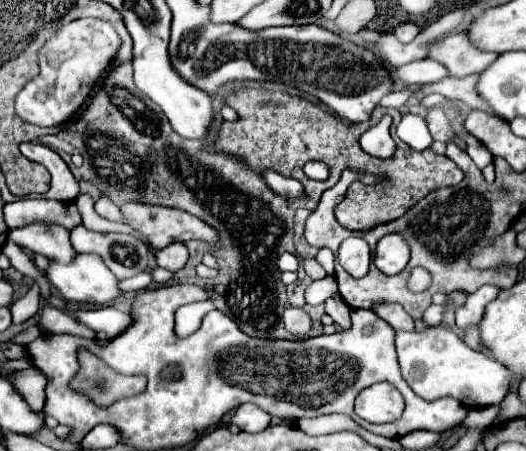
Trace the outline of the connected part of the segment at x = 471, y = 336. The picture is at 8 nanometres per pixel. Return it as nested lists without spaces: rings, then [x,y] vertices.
[[[472,325],[464,331],[464,341],[472,347],[472,349],[480,349],[480,331],[478,331],[478,325]]]

